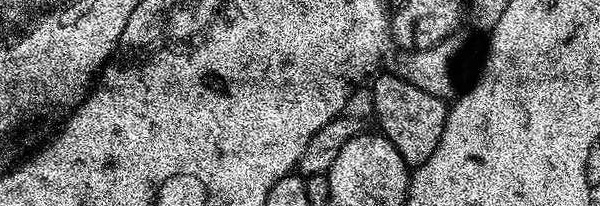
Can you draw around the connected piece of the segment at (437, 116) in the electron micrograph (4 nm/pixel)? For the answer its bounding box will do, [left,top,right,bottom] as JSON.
[372,73,447,169]

